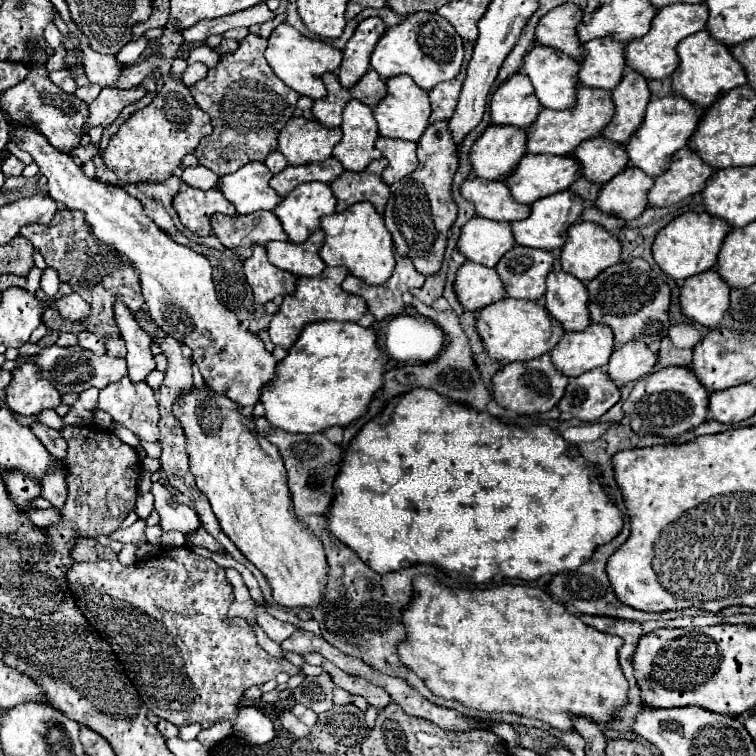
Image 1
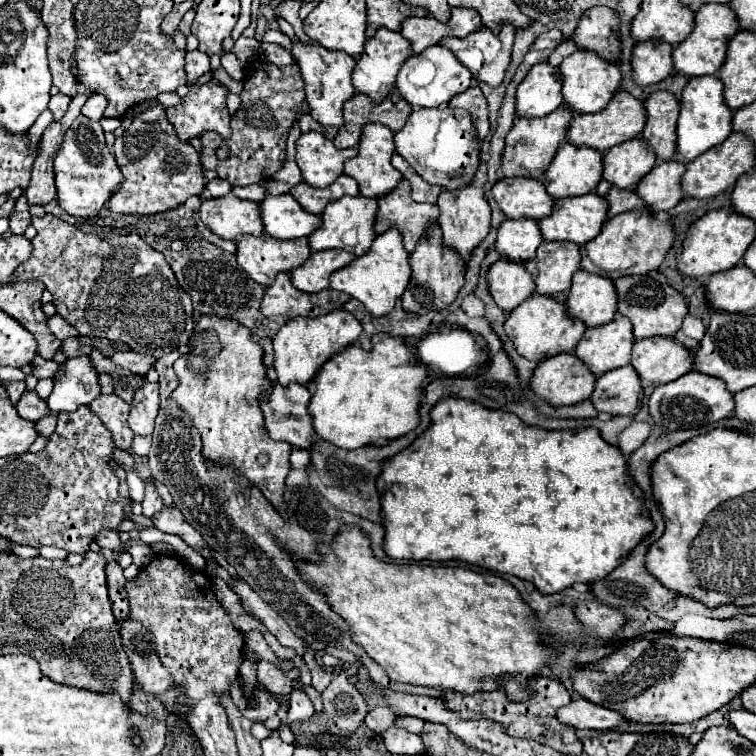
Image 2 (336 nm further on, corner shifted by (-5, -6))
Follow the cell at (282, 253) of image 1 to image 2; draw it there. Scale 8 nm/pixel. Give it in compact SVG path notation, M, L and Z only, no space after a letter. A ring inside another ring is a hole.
M333 248L333 250L323 250L323 252L311 252L307 262L303 262L299 268L291 270L291 282L295 288L303 292L321 292L329 288L329 276L347 266L355 254Z

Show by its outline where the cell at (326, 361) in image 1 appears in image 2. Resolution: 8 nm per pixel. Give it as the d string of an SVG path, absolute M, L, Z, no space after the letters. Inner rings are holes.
M375 334L371 344L371 350L349 344L331 356L311 380L315 392L309 400L309 416L313 418L315 434L339 448L355 450L379 438L393 440L419 424L417 406L427 368L415 360L401 338Z

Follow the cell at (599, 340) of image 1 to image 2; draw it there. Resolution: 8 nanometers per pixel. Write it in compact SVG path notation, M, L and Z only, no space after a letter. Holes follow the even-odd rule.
M617 316L609 324L587 328L575 348L575 356L597 376L627 366L635 338L629 318Z

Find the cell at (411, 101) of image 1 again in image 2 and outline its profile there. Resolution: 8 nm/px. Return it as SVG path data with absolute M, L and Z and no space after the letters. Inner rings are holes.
M451 106L413 110L407 124L399 132L395 132L395 150L425 182L437 184L447 190L467 186L479 166L479 146L475 140L471 116L469 112Z

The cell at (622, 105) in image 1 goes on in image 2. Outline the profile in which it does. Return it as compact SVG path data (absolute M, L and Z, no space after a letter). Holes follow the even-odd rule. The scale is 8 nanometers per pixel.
M657 90L649 94L643 104L647 112L647 122L641 132L641 138L655 150L657 158L671 160L673 142L677 140L675 122L679 114L679 102L671 92Z

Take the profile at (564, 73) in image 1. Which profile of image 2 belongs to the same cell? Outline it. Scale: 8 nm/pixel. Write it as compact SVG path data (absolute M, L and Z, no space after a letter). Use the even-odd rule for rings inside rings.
M575 50L571 56L563 58L559 72L561 72L561 78L563 78L565 104L579 114L603 110L609 102L609 96L613 96L613 92L621 84L621 72L619 72L617 64L611 64L611 62L599 58L597 54L585 52L585 50Z

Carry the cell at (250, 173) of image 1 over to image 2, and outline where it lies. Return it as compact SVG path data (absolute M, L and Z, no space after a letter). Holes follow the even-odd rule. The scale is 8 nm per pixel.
M265 194L261 200L261 222L267 236L287 240L309 236L313 230L317 230L321 218L303 210L291 194Z

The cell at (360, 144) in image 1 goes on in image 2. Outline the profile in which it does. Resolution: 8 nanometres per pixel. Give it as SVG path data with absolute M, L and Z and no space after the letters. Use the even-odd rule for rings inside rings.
M367 124L363 128L363 134L361 134L361 142L359 142L359 154L355 158L349 158L345 162L345 174L355 178L357 184L359 184L359 192L367 198L379 198L387 192L391 192L397 182L401 180L401 174L391 166L391 154L395 152L395 146L393 146L393 132L383 126L383 124Z

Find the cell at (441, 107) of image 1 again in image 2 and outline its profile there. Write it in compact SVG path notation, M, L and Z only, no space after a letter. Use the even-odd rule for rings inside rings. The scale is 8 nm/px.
M471 86L469 90L457 94L451 98L449 106L453 108L463 108L471 114L473 118L473 126L477 130L477 136L483 140L489 132L489 116L487 116L487 100L483 96L483 92L479 90L479 86Z

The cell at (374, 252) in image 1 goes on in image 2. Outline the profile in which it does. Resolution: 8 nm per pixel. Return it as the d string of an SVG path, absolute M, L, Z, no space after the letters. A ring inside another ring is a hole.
M389 228L385 234L377 234L371 248L363 256L355 258L351 264L337 270L337 274L329 278L331 288L357 298L373 316L385 316L395 308L395 302L401 298L409 282L411 268L407 258L409 254L403 248L401 234L395 228Z

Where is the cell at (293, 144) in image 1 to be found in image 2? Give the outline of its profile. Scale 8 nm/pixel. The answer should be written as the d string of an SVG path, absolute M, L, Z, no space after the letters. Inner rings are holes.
M319 132L301 134L295 146L303 180L313 188L329 186L343 172L343 162L357 156L357 148L337 150L333 142Z

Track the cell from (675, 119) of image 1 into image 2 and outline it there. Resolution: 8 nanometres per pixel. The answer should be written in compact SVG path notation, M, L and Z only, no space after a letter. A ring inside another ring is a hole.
M697 76L687 82L681 94L681 112L677 120L677 144L675 144L675 160L691 162L709 148L721 144L731 134L731 118L733 112L723 100L723 82L715 76Z

